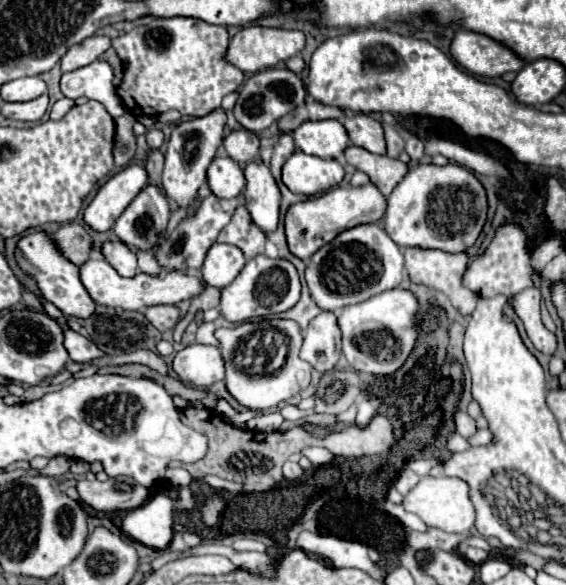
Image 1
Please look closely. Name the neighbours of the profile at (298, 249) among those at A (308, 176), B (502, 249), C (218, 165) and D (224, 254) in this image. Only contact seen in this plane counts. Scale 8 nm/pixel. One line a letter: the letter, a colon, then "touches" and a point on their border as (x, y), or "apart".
A: touches (324, 192)
B: apart
C: apart
D: apart

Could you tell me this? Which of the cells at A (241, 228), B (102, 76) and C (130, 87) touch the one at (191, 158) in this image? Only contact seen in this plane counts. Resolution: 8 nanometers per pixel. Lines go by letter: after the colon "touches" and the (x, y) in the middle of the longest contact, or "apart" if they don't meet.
A: apart
B: apart
C: touches (203, 115)

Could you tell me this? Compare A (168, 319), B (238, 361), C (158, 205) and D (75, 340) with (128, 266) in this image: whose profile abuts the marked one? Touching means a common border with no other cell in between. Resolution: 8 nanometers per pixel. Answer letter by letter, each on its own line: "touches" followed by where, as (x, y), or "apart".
A: apart
B: apart
C: touches (125, 244)
D: apart

